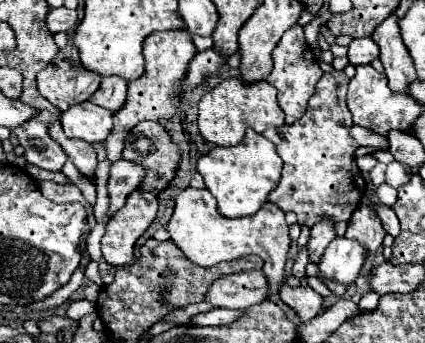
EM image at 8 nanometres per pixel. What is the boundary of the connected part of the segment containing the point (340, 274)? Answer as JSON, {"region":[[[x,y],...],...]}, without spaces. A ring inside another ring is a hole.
{"region":[[[339,236],[323,252],[323,258],[317,264],[319,268],[317,278],[321,282],[335,280],[345,286],[351,286],[359,276],[363,260],[365,260],[363,246],[357,244],[355,240]]]}

